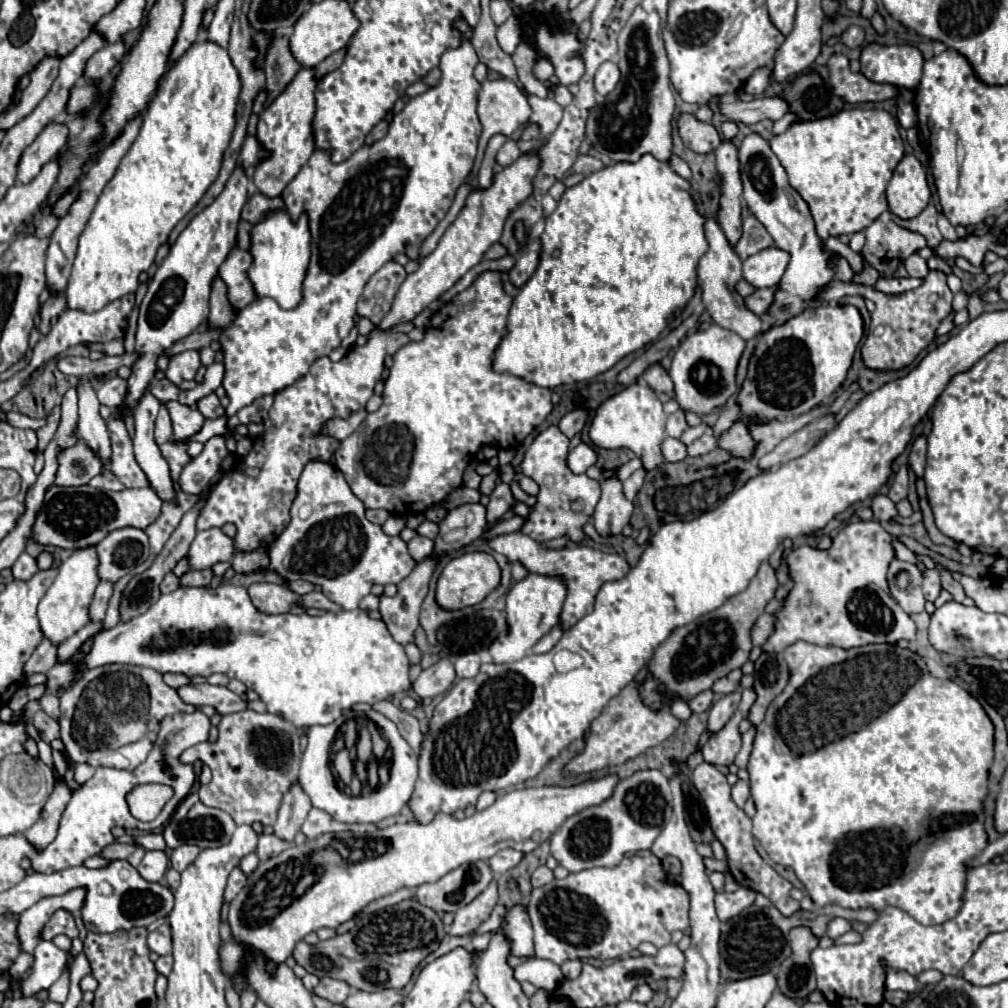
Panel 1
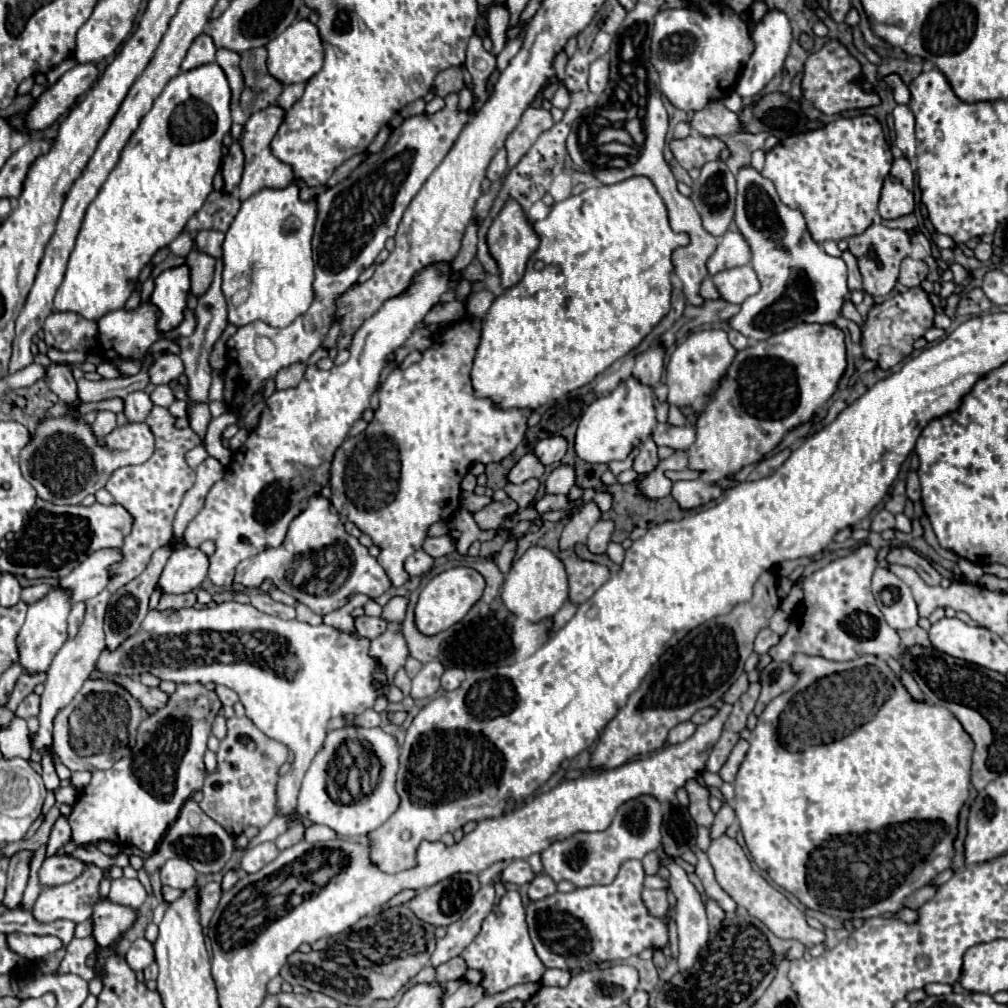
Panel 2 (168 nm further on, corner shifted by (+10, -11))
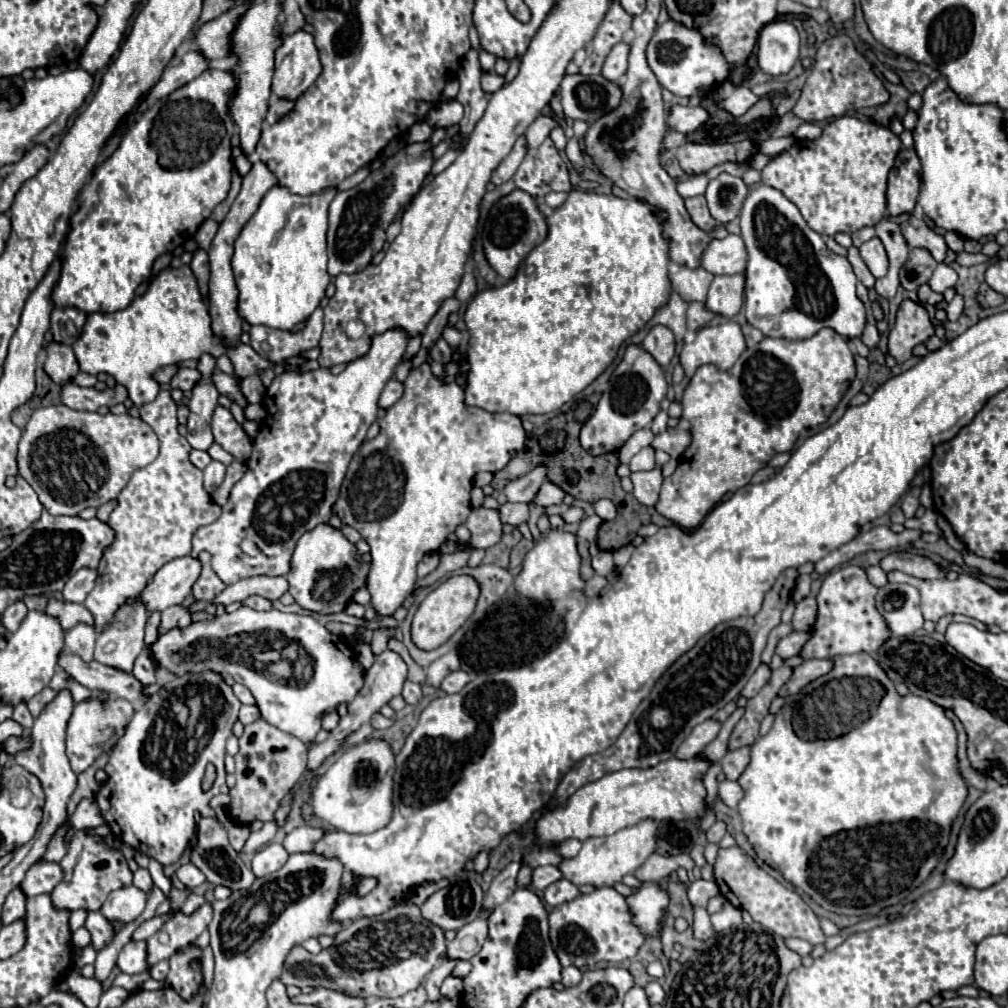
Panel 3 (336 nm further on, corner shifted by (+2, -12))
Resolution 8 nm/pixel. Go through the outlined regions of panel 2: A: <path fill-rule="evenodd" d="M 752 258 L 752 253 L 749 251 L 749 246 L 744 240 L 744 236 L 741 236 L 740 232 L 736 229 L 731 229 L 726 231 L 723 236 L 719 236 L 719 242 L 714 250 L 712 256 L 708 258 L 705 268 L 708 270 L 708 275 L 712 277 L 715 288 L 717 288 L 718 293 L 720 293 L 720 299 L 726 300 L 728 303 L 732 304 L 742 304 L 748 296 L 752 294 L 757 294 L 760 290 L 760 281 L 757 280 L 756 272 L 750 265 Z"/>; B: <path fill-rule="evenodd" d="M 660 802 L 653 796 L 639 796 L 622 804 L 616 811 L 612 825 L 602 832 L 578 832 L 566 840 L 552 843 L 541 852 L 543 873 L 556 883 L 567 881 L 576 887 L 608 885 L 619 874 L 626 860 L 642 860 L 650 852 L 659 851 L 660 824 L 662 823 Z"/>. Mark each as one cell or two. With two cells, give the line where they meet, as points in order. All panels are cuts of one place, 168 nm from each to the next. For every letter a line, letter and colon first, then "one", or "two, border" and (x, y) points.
A: two, border (749, 265), (730, 267), (717, 271), (711, 276)
B: one

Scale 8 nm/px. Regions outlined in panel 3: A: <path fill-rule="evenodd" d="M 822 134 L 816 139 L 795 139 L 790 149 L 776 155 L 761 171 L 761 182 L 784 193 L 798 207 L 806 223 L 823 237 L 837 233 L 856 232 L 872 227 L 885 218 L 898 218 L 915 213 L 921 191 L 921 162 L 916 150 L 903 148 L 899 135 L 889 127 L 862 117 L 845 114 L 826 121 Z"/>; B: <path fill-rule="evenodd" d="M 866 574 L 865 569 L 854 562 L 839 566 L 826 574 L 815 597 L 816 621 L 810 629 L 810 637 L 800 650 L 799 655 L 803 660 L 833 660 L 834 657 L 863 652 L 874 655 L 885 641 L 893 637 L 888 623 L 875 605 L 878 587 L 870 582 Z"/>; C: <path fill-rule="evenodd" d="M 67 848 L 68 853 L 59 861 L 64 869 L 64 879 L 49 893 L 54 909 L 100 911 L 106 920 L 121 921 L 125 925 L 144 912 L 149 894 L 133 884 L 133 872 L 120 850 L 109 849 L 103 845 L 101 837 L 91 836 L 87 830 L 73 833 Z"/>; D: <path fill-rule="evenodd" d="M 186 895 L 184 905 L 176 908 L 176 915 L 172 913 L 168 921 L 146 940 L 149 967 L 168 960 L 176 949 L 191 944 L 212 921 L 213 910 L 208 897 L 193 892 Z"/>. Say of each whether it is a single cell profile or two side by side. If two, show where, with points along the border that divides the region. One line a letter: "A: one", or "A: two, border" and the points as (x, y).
A: two, border (903, 148), (895, 156), (887, 176), (885, 198), (888, 216)
B: one
C: two, border (133, 884), (127, 884), (112, 890), (103, 901), (99, 910)
D: two, border (209, 900), (204, 901), (189, 913), (179, 908)

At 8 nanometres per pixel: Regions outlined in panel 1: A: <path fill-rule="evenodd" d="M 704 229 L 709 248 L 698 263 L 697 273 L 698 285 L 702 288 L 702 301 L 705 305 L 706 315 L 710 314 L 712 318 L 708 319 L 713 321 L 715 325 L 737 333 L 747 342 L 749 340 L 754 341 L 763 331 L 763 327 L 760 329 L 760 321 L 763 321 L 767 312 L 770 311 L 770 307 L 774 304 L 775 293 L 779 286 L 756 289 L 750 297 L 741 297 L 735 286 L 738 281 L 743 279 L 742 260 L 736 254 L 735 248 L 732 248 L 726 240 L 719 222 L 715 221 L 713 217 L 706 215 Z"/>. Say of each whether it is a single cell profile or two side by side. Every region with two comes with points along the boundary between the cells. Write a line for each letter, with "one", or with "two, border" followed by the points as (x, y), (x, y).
A: two, border (745, 297), (745, 304), (763, 317)

